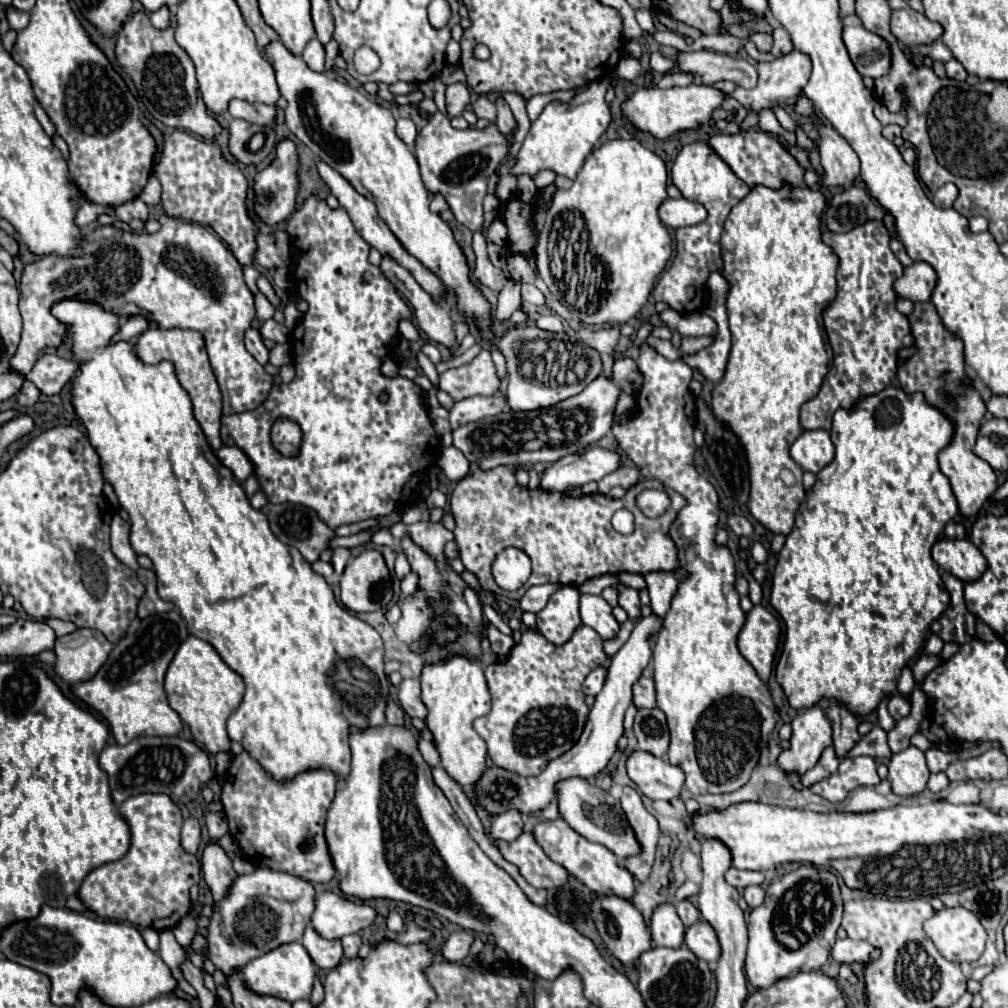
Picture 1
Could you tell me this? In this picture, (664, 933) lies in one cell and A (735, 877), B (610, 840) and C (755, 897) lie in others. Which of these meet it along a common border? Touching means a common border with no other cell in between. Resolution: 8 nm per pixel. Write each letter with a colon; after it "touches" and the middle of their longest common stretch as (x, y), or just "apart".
A: apart
B: apart
C: apart

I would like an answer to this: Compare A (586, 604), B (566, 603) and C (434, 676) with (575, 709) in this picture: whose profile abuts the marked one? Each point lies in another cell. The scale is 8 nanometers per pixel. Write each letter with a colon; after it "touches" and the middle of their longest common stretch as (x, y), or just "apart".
A: touches (593, 629)
B: touches (556, 643)
C: touches (484, 714)

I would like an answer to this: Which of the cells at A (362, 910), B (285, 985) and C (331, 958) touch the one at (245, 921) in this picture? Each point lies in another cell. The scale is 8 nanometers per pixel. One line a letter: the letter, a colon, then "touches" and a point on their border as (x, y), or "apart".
A: touches (314, 908)
B: touches (268, 951)
C: touches (303, 932)

